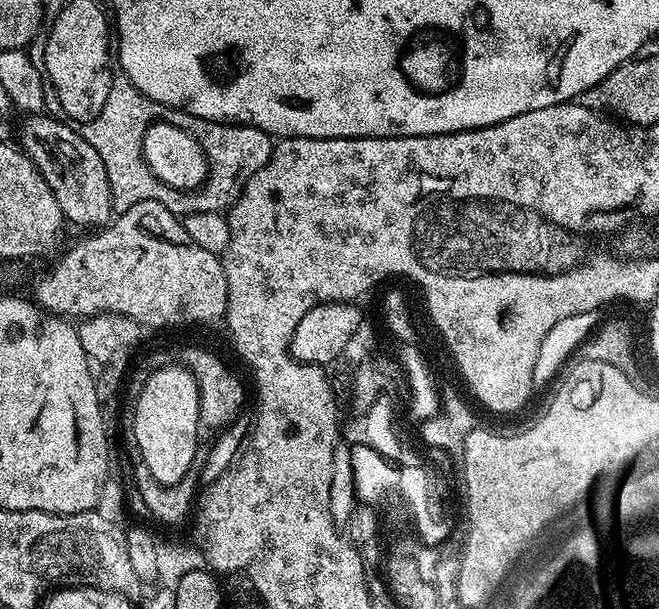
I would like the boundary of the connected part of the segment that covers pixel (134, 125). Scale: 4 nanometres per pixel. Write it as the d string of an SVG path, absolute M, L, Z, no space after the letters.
M116 78L108 89L103 111L90 123L92 132L83 133L85 142L98 152L98 158L104 167L113 209L121 213L138 202L149 200L166 206L166 210L170 210L177 218L199 212L223 213L236 199L240 189L246 186L249 178L258 170L262 170L262 166L266 166L266 162L272 157L273 137L249 124L219 124L213 120L203 120L189 112L173 111L171 122L187 129L208 157L207 181L193 191L180 192L163 184L159 175L153 169L152 172L148 169L151 168L149 161L145 160L142 154L143 136L148 126L159 121L165 112L164 105L154 104L128 79Z

